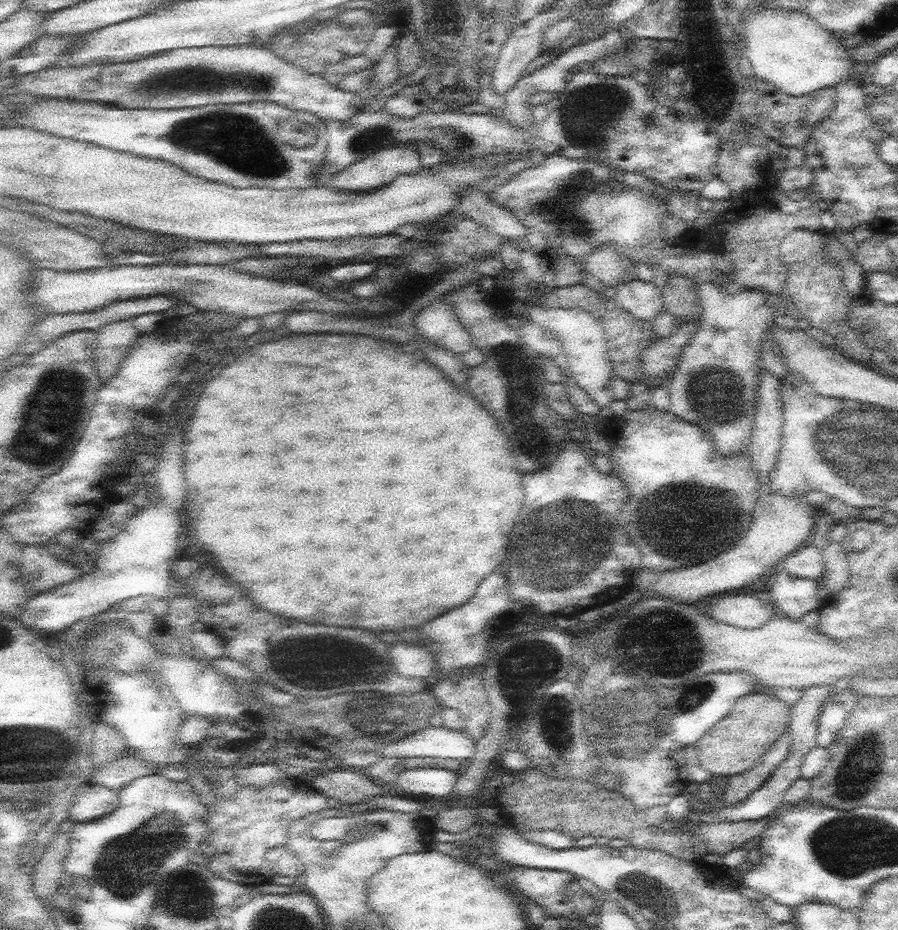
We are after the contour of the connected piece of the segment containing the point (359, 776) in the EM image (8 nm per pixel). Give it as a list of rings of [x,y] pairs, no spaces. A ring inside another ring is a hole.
[[[343,767],[328,768],[327,773],[312,777],[310,783],[322,794],[340,800],[345,806],[360,804],[366,798],[383,794],[364,772]]]

